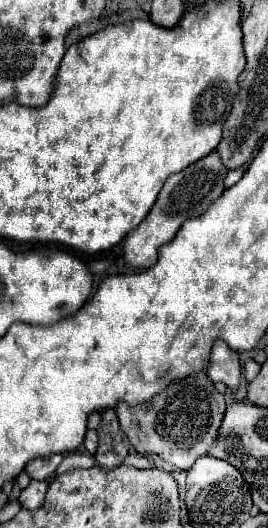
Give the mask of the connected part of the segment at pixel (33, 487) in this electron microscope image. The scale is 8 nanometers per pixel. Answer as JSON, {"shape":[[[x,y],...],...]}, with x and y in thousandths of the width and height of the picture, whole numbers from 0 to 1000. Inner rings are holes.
{"shape":[[[119,909],[104,924],[82,928],[82,936],[67,939],[67,951],[82,962],[104,962],[104,966],[142,966],[164,951],[164,939],[172,939],[172,928],[179,928],[179,913],[164,909]]]}

